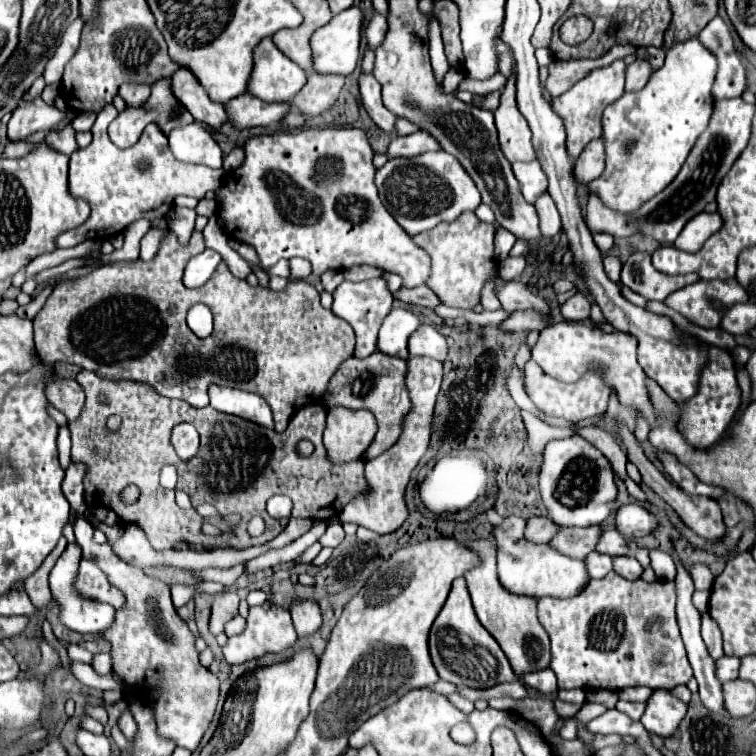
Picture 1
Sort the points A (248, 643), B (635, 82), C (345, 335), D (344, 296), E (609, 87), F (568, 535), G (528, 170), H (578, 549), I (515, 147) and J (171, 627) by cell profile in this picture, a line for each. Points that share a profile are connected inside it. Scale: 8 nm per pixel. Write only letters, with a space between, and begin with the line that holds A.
A
B
C
D
E
F H
G
I
J

